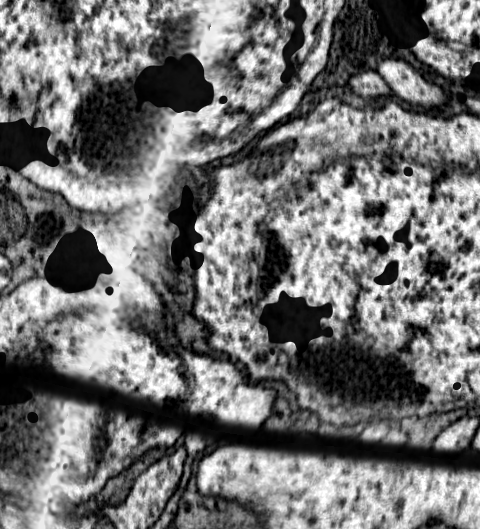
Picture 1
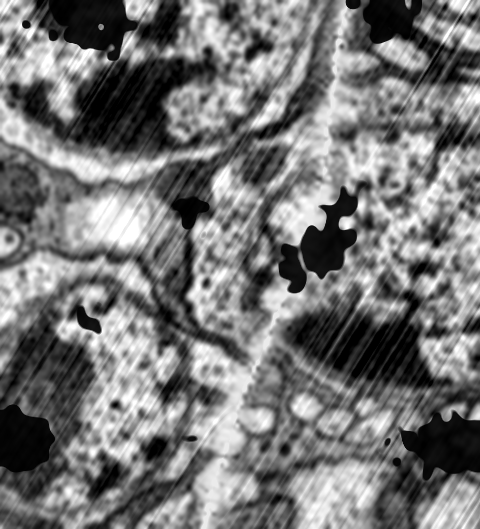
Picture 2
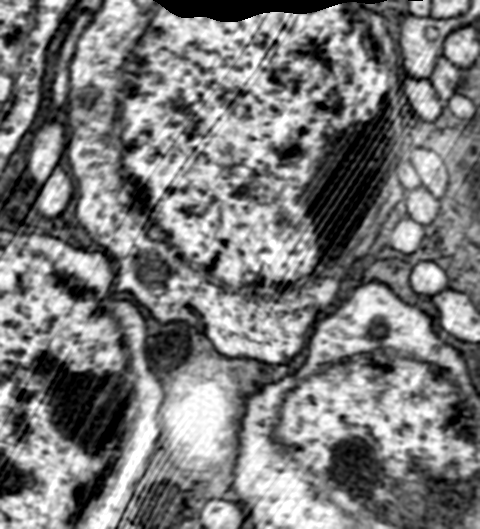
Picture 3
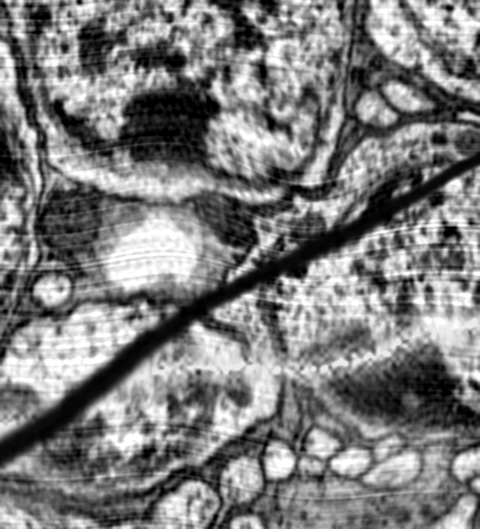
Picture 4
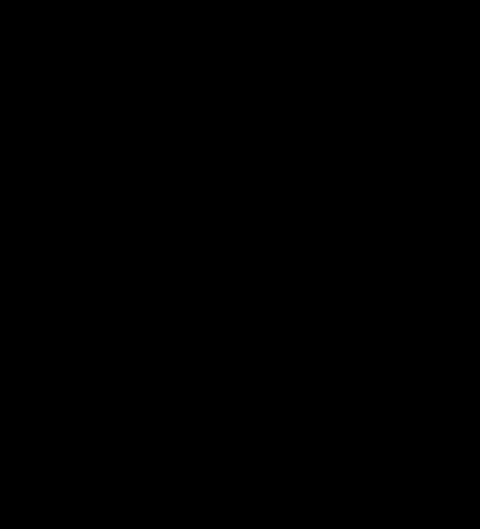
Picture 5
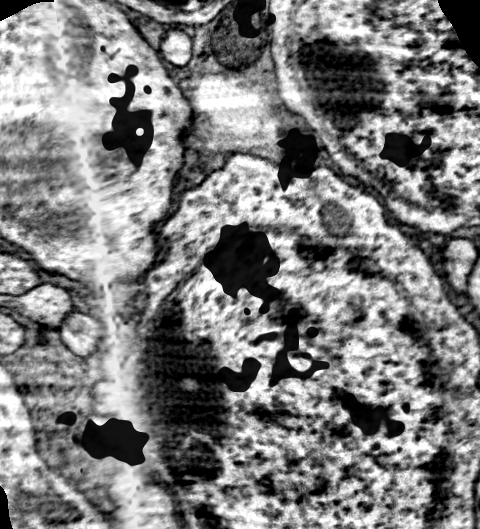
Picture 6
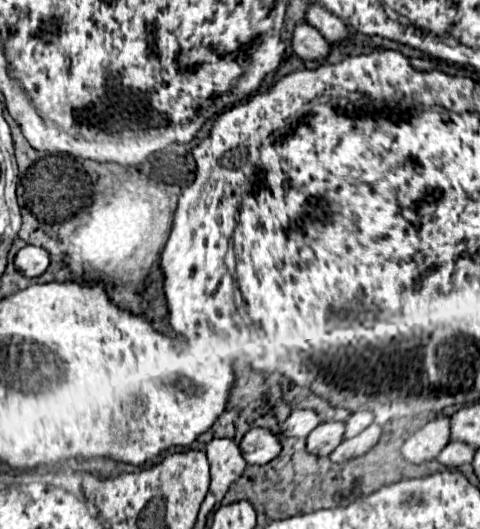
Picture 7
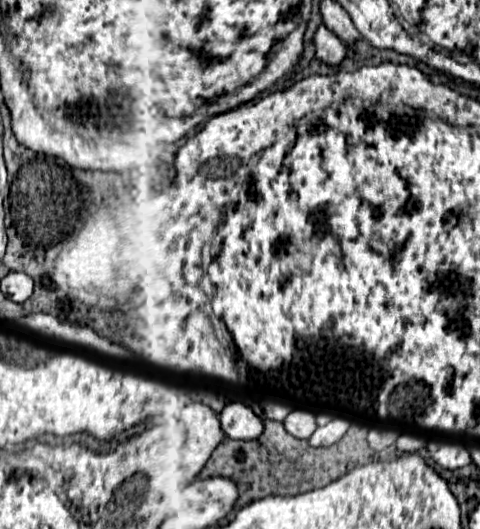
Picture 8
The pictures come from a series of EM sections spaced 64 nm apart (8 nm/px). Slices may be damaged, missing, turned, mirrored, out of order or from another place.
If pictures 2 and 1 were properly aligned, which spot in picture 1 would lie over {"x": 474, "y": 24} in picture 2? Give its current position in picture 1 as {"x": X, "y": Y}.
{"x": 461, "y": 50}

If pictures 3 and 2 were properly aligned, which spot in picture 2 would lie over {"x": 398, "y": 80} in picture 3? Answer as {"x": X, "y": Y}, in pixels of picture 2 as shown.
{"x": 457, "y": 398}

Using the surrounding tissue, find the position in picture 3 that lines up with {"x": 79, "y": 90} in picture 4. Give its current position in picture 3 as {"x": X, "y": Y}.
{"x": 52, "y": 497}

